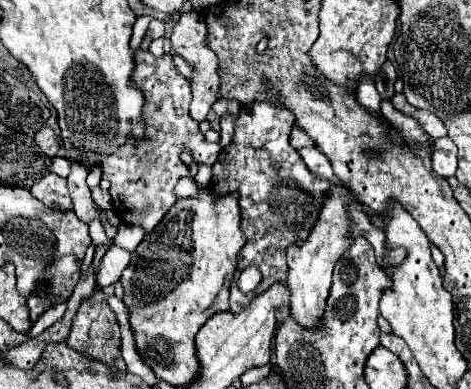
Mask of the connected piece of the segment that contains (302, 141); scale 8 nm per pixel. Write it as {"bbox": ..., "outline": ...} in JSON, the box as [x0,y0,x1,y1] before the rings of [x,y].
{"bbox":[289,127,315,149],"outline":[[[297,127],[291,129],[291,135],[289,135],[289,141],[291,141],[291,147],[301,149],[301,147],[313,147],[315,143],[311,143],[309,135],[305,135],[303,131],[297,131]]]}

